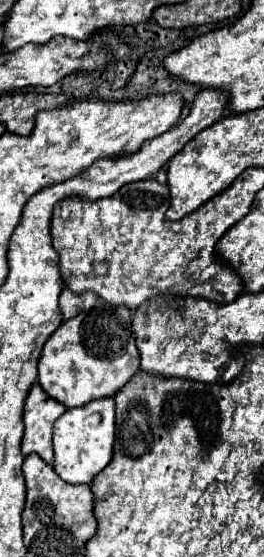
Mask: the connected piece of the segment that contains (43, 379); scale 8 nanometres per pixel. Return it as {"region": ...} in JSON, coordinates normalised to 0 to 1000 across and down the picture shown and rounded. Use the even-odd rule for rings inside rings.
{"region":[[[379,539],[348,557],[235,578],[174,610],[144,650],[144,689],[159,700],[250,732],[288,732],[371,715],[424,715],[530,664],[492,575],[492,557]]]}

